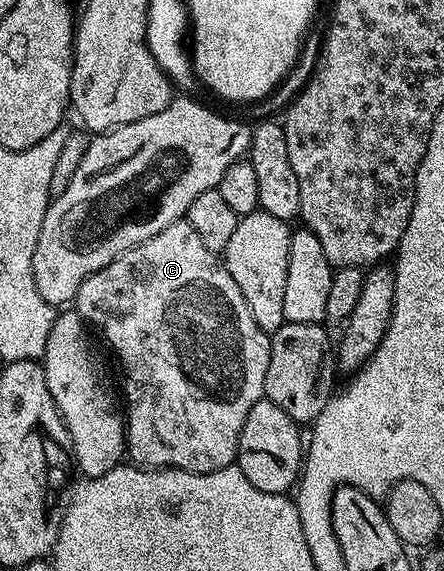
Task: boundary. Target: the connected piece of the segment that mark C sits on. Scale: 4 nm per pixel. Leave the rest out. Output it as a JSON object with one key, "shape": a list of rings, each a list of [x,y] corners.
{"shape":[[[186,218],[165,226],[161,234],[153,234],[153,238],[145,238],[145,242],[125,250],[125,254],[113,258],[113,262],[97,270],[97,274],[89,274],[89,278],[81,282],[81,290],[77,290],[73,308],[92,329],[98,332],[99,328],[98,335],[100,337],[103,335],[107,339],[108,346],[115,351],[115,356],[119,359],[120,366],[123,367],[121,396],[125,401],[126,455],[130,463],[141,468],[180,468],[186,472],[212,472],[232,467],[236,463],[245,418],[249,410],[253,410],[256,402],[264,399],[265,396],[263,387],[265,386],[265,374],[269,370],[271,337],[261,330],[261,326],[257,326],[257,322],[253,322],[253,314],[249,314],[249,306],[245,306],[245,298],[241,290],[237,290],[237,282],[233,282],[229,270],[223,265],[217,253],[209,250],[205,242],[201,242],[197,230],[193,230],[193,226]]]}

